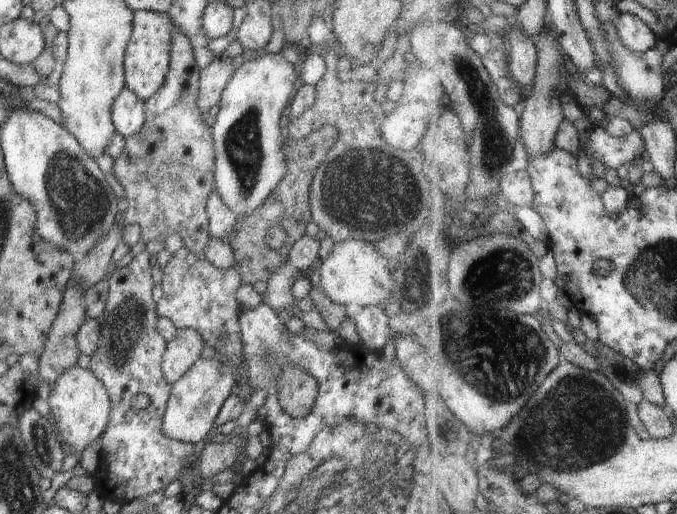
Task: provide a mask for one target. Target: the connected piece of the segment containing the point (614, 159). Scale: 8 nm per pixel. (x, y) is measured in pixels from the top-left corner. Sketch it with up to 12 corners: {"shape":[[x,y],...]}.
{"shape":[[599,126],[592,155],[610,169],[629,167],[645,152],[642,130],[612,137]]}

